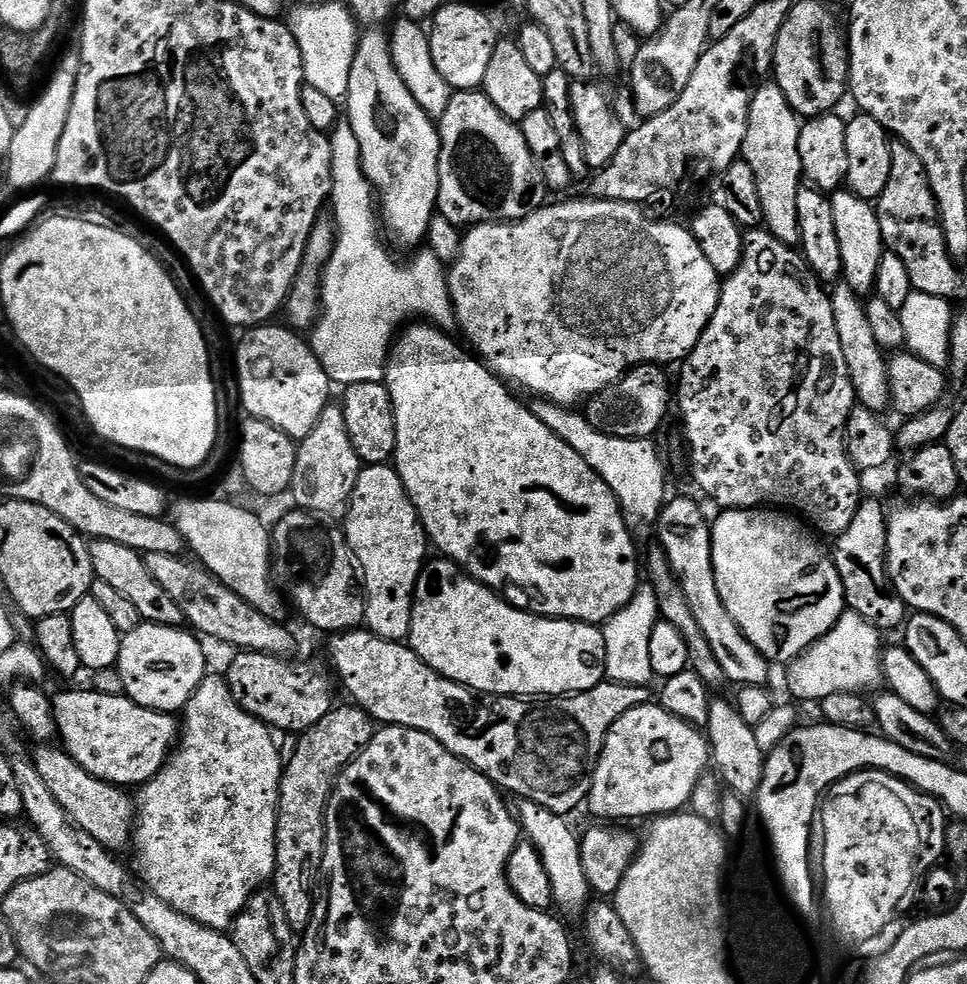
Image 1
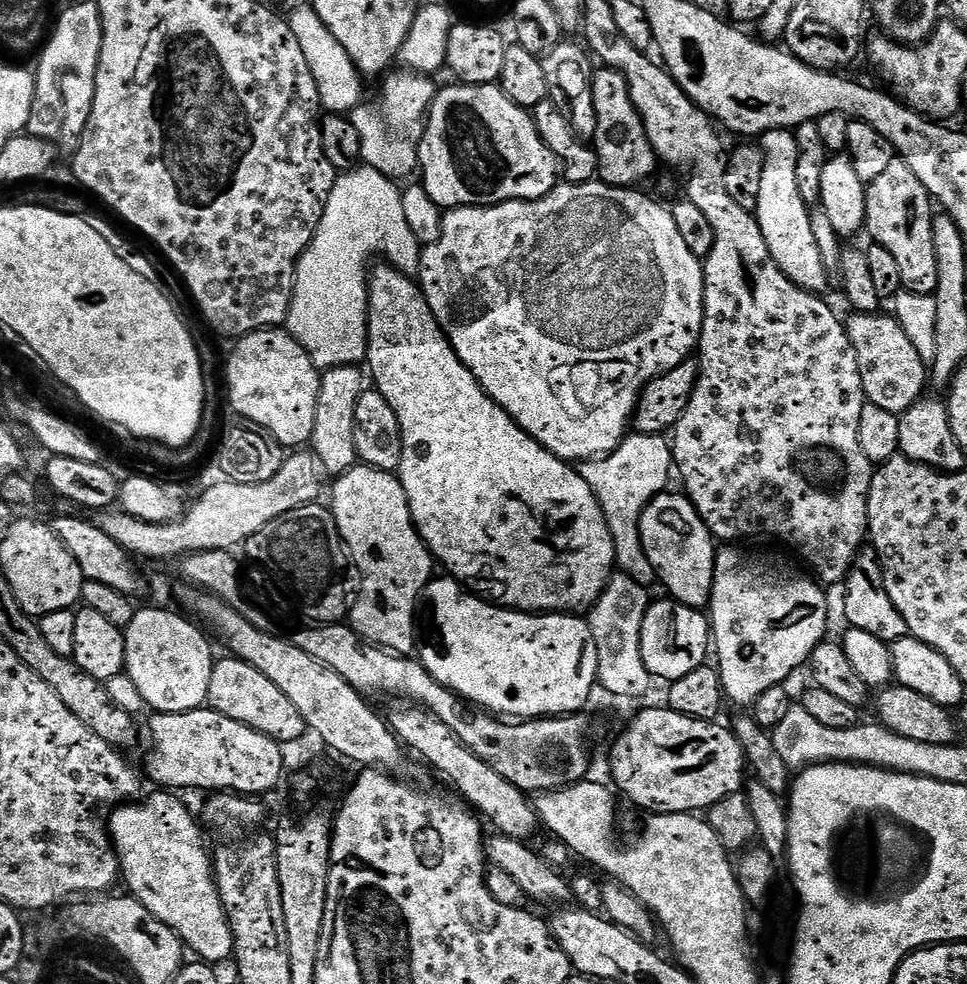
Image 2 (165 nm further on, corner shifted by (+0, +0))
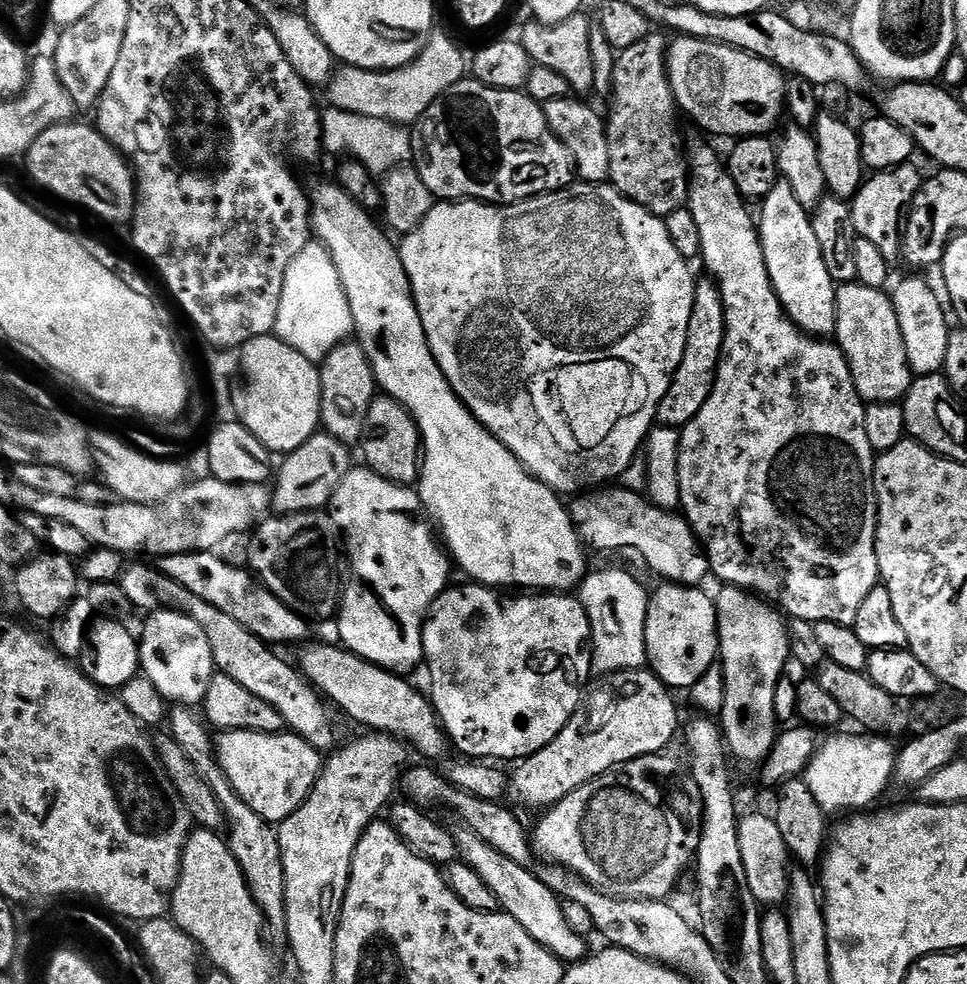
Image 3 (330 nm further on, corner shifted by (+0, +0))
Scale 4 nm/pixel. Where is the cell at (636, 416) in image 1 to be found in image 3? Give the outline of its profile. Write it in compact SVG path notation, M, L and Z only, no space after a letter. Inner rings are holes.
M704 278L703 281L701 279L696 286L694 310L690 314L688 345L682 354L682 362L676 373L672 375L670 386L656 411L656 420L663 427L683 430L694 418L694 414L698 414L698 410L702 410L702 406L706 406L706 398L710 398L710 390L716 381L716 371L724 349L725 330L726 318L720 290L717 288L715 280Z

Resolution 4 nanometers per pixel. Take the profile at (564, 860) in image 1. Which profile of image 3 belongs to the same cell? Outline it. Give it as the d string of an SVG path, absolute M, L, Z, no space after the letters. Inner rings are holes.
M335 643L311 644L304 646L309 648L301 650L298 661L304 679L337 709L340 707L354 723L361 724L364 730L399 736L415 751L417 748L428 762L436 762L432 760L440 760L450 752L448 733L440 723L440 717L432 707L431 699L425 693L423 696L408 681L411 679L395 672L388 672L385 668L380 668L361 656L355 656L347 648Z

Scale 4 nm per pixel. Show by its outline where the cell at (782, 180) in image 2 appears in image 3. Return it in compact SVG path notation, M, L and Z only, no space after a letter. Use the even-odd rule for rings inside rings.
M783 178L777 180L774 190L759 205L758 231L760 245L764 251L766 270L770 274L770 282L778 294L784 307L784 313L800 327L801 332L817 338L832 338L836 335L836 289L838 285L830 278L830 270L826 270L826 262L822 262L822 249L818 246L818 238L814 238L812 217L794 198L794 190Z

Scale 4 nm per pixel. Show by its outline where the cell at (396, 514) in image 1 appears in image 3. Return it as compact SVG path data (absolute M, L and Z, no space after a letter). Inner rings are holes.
M353 466L348 469L346 478L342 478L338 490L332 496L330 515L342 540L348 543L346 560L347 563L348 560L352 563L352 572L356 575L349 584L347 581L346 587L343 589L338 615L334 620L337 630L340 631L339 643L348 651L353 652L355 656L361 656L364 660L369 660L370 663L377 664L378 667L385 668L388 672L412 674L408 672L414 671L419 664L421 667L424 660L424 622L428 619L428 611L432 609L432 604L446 591L450 584L450 581L448 581L448 564L450 568L450 560L442 547L441 541L438 539L437 533L434 531L433 525L430 523L429 517L425 513L423 504L420 502L419 491L403 484L390 482L367 466Z

